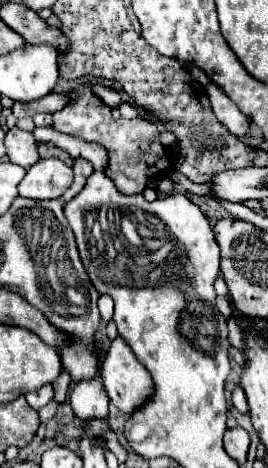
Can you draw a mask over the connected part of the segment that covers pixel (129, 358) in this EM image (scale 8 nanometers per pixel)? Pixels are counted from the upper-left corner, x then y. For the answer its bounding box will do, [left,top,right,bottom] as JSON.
[100,335,154,415]

